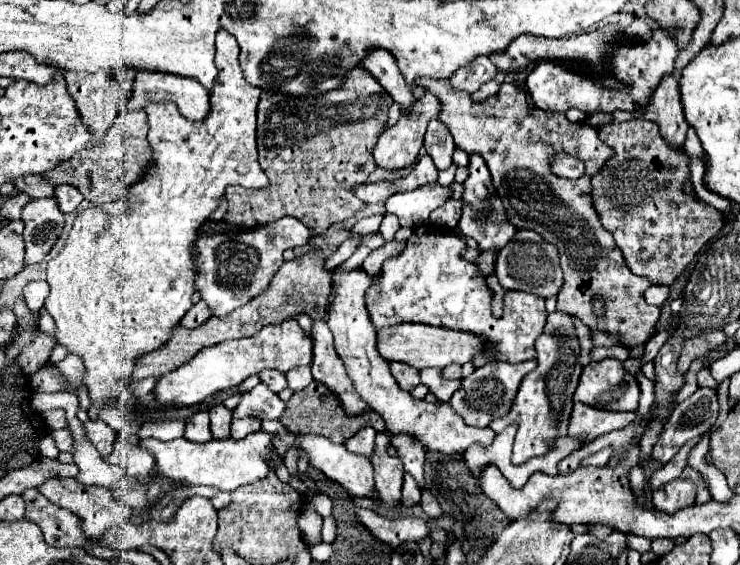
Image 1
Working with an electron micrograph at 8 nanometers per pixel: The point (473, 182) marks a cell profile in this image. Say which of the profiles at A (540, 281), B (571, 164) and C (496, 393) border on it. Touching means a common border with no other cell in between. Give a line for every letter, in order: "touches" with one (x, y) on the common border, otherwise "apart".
A: touches (509, 240)
B: apart
C: apart

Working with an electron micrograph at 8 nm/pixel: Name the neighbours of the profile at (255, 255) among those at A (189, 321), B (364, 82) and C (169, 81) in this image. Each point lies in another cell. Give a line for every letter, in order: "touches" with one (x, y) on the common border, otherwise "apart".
A: touches (208, 306)
B: touches (285, 216)
C: apart

